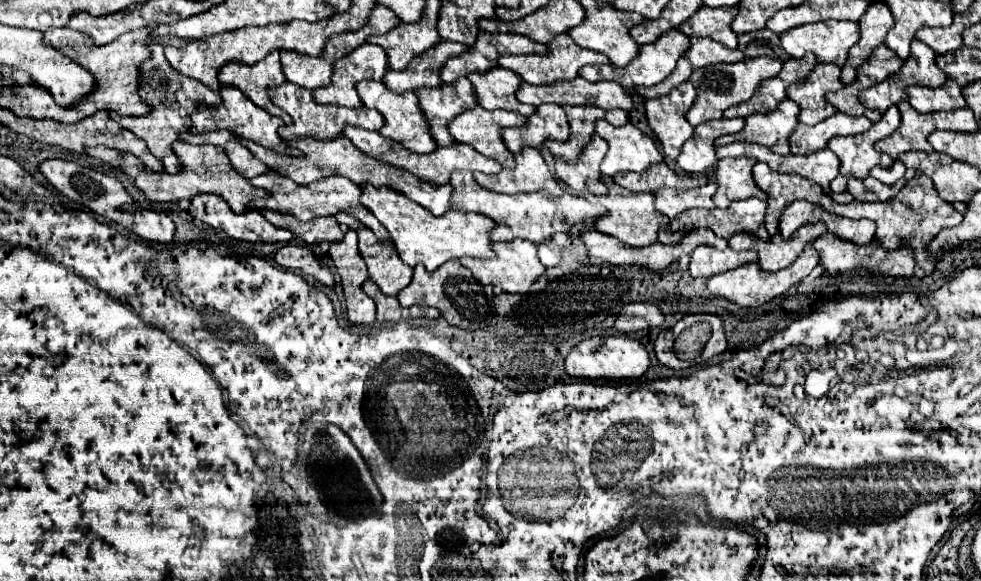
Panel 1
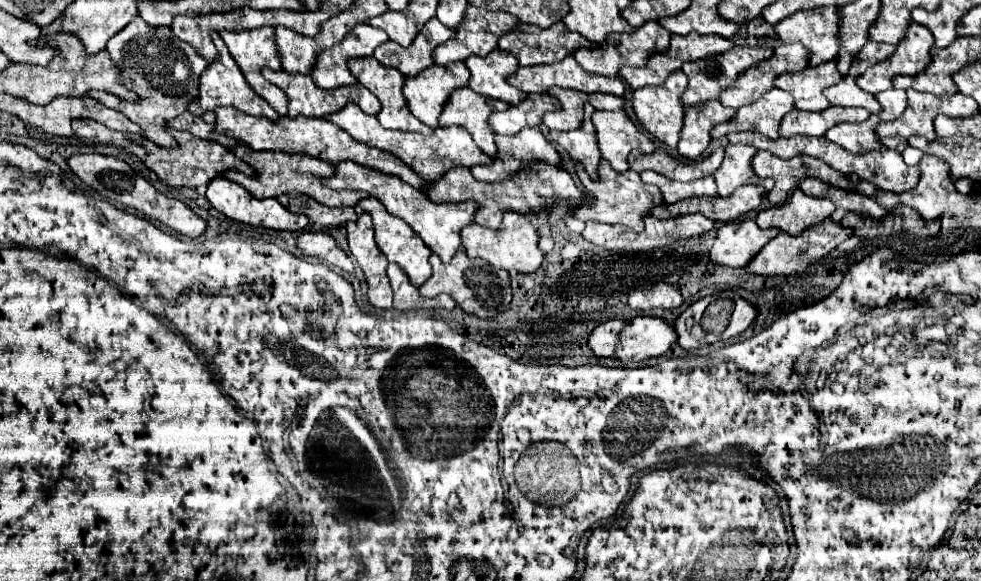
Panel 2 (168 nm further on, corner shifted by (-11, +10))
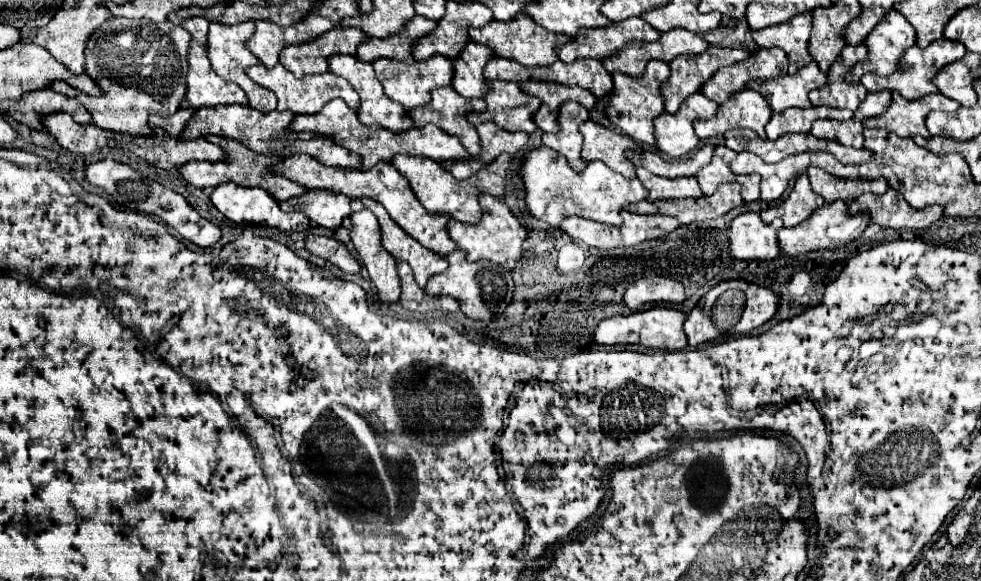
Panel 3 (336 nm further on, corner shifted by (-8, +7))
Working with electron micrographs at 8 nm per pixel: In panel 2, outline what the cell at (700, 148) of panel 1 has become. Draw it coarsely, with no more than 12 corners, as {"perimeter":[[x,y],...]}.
{"perimeter":[[719,100],[689,106],[677,152],[695,160],[709,146],[709,130],[735,110]]}

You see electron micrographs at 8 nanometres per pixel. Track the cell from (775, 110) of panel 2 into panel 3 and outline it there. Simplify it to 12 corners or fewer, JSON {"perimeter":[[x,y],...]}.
{"perimeter":[[744,89],[718,107],[716,117],[694,125],[700,139],[730,129],[766,137],[772,107]]}

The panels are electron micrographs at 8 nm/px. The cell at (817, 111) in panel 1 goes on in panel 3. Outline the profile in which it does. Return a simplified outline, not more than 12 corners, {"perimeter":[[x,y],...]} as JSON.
{"perimeter":[[816,61],[796,75],[750,81],[772,111],[812,107],[808,93],[828,83]]}

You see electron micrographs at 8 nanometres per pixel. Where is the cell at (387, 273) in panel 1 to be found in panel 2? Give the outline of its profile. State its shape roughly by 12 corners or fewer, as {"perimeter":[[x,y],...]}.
{"perimeter":[[377,198],[359,206],[371,214],[375,242],[419,288],[431,276],[431,250],[387,214]]}

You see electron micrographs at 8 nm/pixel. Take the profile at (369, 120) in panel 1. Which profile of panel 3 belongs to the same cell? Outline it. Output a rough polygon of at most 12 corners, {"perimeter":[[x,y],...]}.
{"perimeter":[[282,65],[248,67],[274,91],[278,111],[318,113],[334,97],[354,111],[360,97],[334,73],[296,79]]}

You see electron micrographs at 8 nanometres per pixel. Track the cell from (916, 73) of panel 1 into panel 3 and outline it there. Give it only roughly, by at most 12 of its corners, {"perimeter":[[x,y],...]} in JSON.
{"perimeter":[[898,11],[870,33],[862,71],[888,77],[916,29]]}

